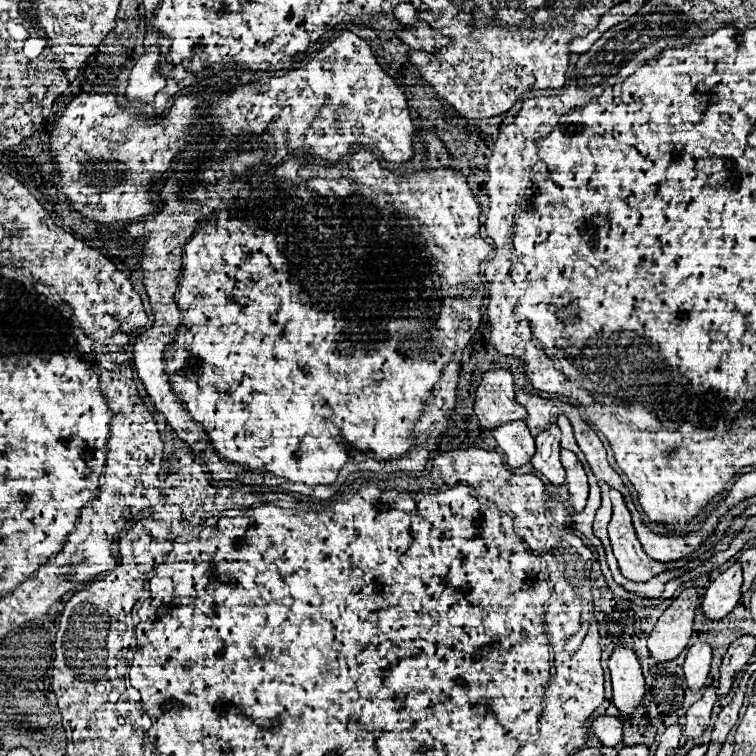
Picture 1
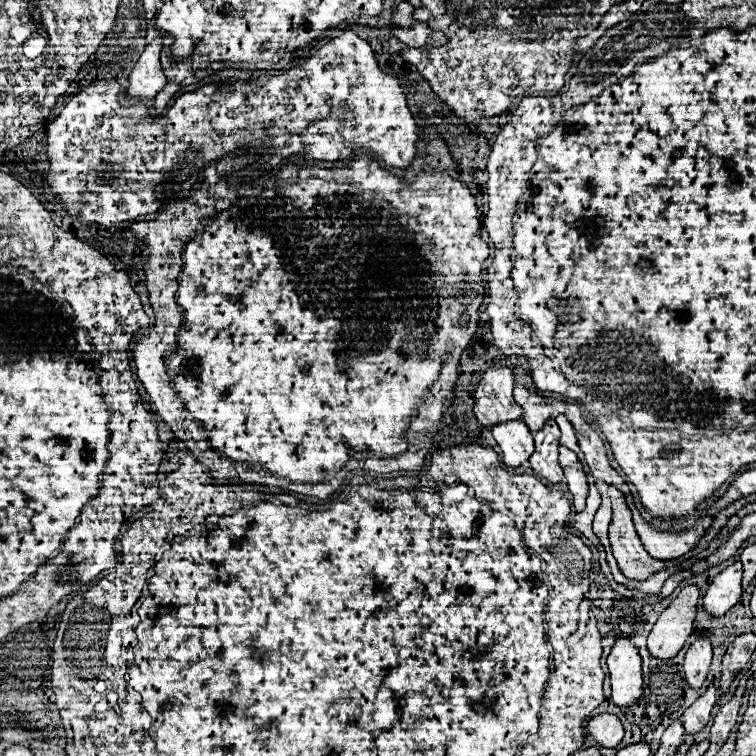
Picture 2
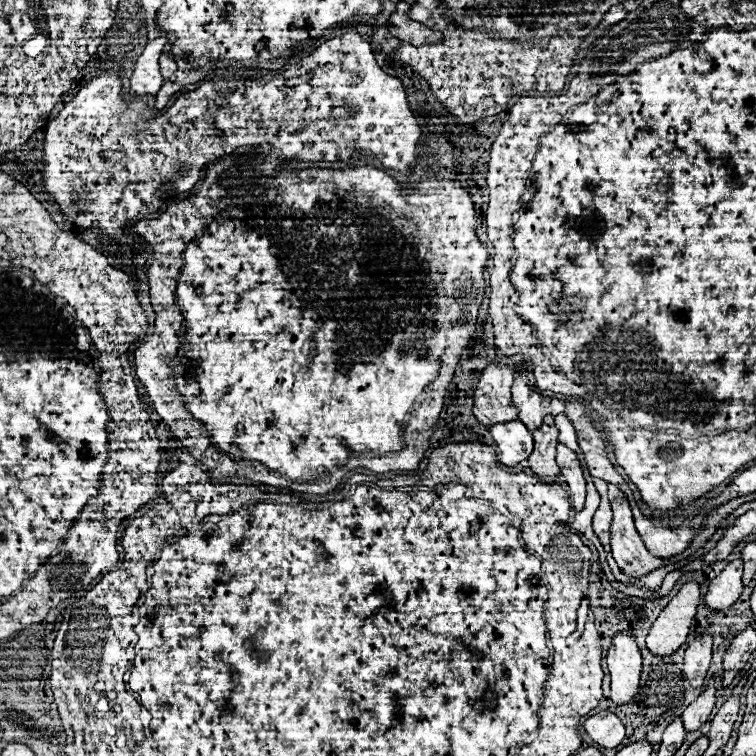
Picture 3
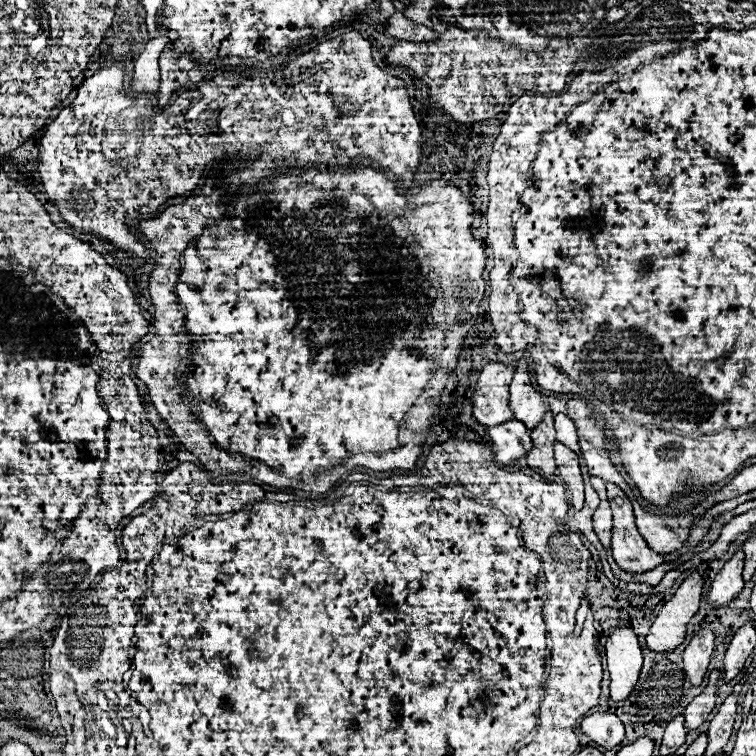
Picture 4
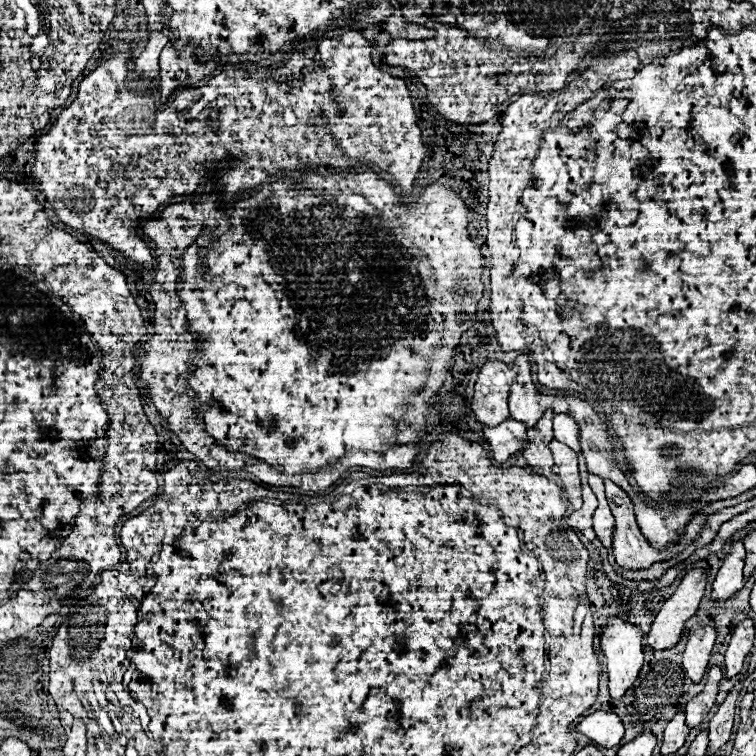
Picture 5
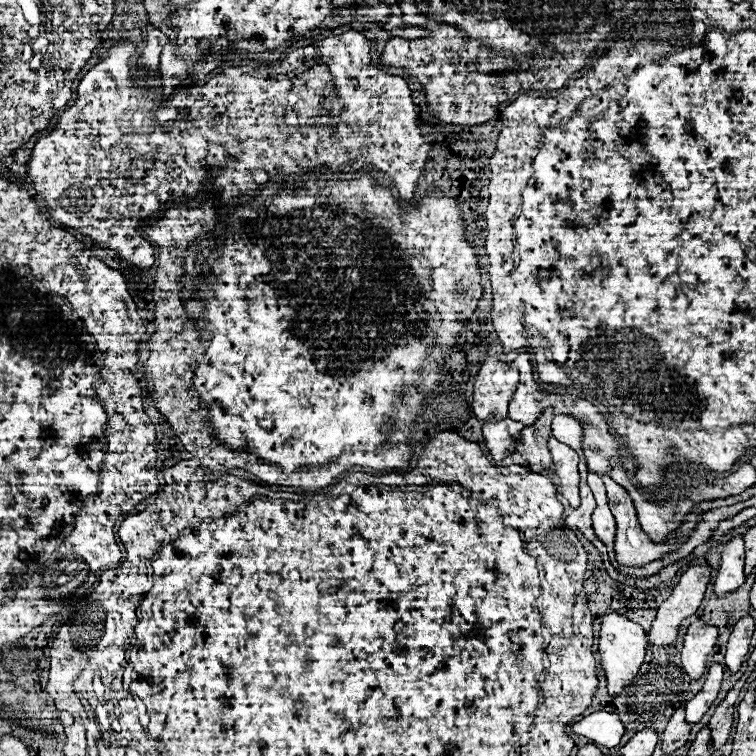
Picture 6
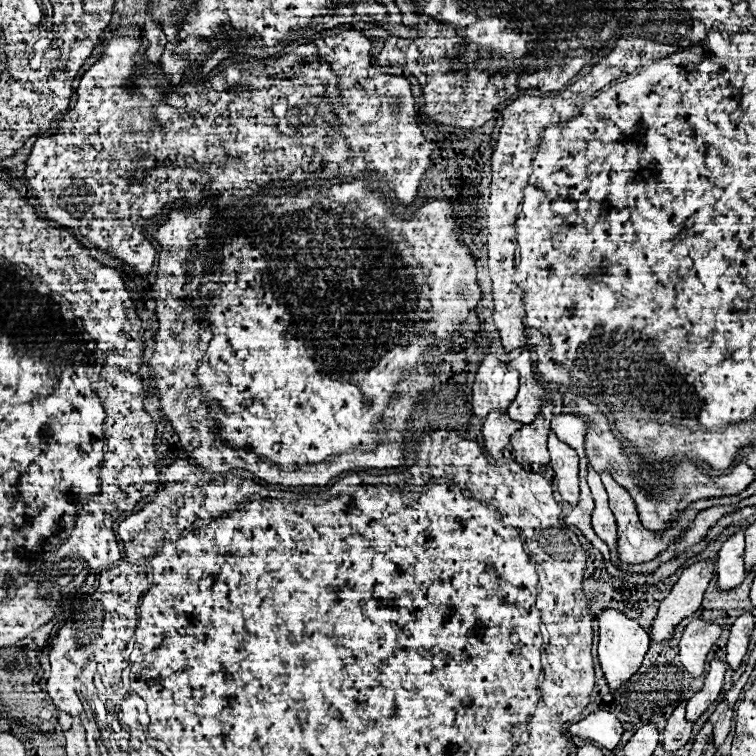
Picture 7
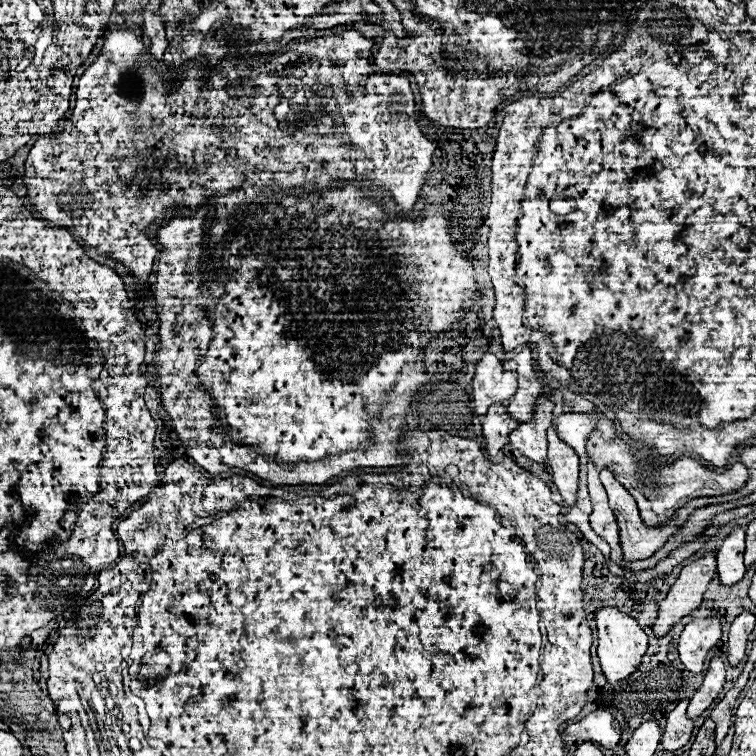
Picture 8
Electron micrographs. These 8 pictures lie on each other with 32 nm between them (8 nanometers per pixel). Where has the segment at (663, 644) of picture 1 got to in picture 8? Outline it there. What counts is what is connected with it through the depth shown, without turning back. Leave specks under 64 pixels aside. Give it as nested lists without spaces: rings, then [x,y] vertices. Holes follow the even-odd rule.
[[[706,552],[696,562],[690,562],[682,568],[678,580],[670,588],[668,596],[660,602],[658,620],[654,624],[656,636],[666,636],[670,626],[674,626],[680,618],[688,616],[702,602],[702,596],[708,588],[708,582],[716,574],[716,552]]]

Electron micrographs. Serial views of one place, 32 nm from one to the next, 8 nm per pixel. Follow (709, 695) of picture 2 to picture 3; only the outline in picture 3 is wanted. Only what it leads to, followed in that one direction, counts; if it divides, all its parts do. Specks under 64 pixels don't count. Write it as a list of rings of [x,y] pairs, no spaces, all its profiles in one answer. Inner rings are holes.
[[[716,674],[712,676],[710,684],[706,686],[706,690],[684,710],[682,714],[682,720],[684,720],[684,728],[688,732],[694,732],[698,730],[704,722],[708,722],[708,716],[714,708],[714,702],[716,702],[716,688],[714,688],[714,678]]]

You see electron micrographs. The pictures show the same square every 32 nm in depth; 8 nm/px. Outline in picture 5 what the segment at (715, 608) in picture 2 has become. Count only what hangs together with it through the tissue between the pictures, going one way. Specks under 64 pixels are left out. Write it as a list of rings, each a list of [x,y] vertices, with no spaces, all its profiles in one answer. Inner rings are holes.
[[[732,540],[726,546],[722,568],[716,574],[716,580],[712,584],[712,598],[726,600],[732,594],[736,594],[744,586],[744,544],[742,540]]]

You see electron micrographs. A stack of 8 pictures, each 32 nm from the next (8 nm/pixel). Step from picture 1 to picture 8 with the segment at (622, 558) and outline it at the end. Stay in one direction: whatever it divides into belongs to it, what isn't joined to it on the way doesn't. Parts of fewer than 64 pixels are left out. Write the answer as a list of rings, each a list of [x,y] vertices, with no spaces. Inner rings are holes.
[[[602,468],[600,470],[600,480],[608,492],[608,498],[610,498],[610,508],[614,510],[616,514],[616,520],[618,520],[618,526],[620,526],[620,544],[622,544],[622,552],[624,552],[624,558],[626,560],[646,560],[650,558],[658,548],[662,548],[666,544],[666,540],[670,538],[670,534],[674,534],[678,528],[684,526],[684,520],[696,510],[700,508],[700,502],[698,500],[692,500],[688,504],[684,504],[682,508],[678,508],[662,526],[646,526],[644,520],[640,518],[640,512],[638,512],[638,506],[636,506],[636,500],[628,494],[628,490],[614,478],[612,470],[610,468]]]

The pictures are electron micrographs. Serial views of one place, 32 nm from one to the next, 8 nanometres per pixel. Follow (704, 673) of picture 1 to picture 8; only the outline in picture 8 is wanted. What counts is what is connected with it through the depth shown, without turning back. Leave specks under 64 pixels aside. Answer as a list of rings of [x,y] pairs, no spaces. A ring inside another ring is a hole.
[[[694,618],[690,624],[684,626],[678,638],[678,650],[680,660],[690,672],[702,672],[706,654],[720,640],[720,628],[722,624],[718,618]]]

